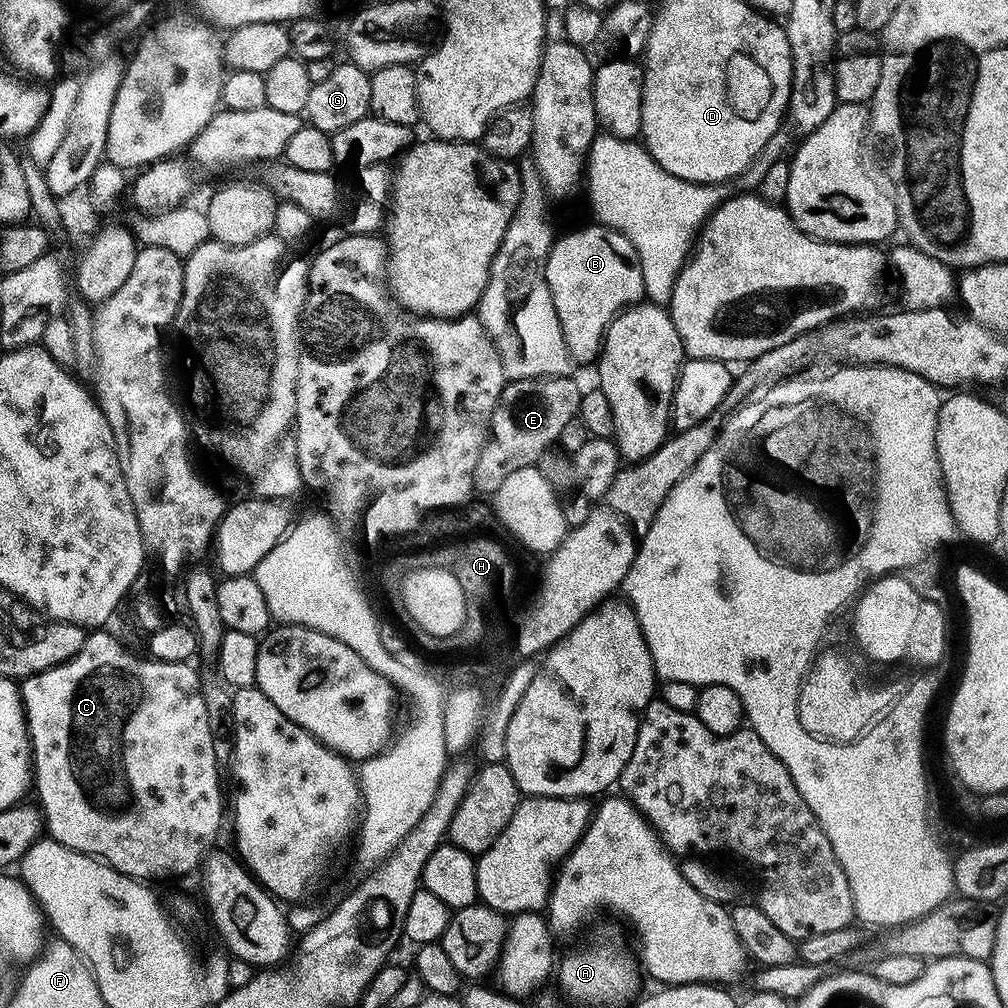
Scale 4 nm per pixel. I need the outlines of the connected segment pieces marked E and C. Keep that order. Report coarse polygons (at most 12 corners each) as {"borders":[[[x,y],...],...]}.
{"borders":[[[571,375],[508,380],[478,458],[495,494],[577,419]],[[108,630],[18,684],[47,835],[195,873],[226,800],[200,676]]]}

